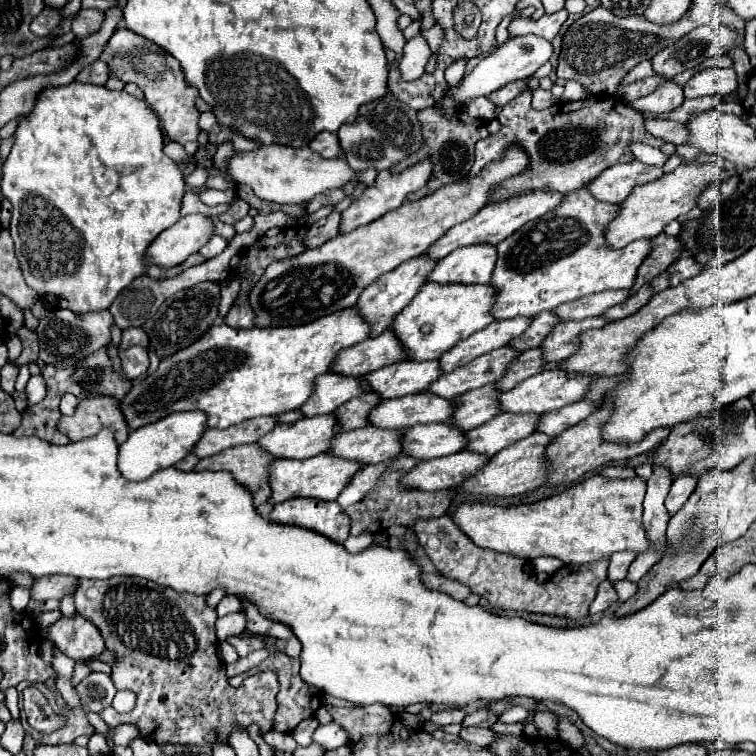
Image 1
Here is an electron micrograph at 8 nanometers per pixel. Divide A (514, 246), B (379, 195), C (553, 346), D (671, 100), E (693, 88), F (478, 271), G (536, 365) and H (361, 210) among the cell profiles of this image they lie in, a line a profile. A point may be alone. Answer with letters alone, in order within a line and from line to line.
A
B H
C
D
E
F
G

